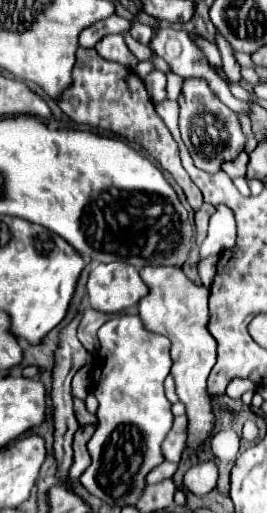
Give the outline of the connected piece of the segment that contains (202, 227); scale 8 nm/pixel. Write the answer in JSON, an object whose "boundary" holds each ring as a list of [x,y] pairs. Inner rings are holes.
{"boundary":[[[203,203],[203,207],[195,213],[195,229],[197,229],[197,243],[203,243],[207,237],[207,225],[209,217],[215,213],[215,207],[209,203]]]}

